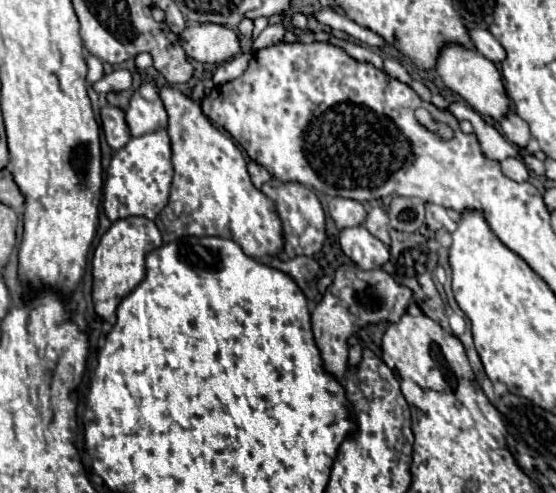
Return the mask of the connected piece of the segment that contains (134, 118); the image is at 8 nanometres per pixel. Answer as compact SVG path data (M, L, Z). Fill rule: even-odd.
M153 79L143 81L141 87L133 93L125 119L133 137L153 133L159 127L167 127L167 111L161 103L159 87Z

